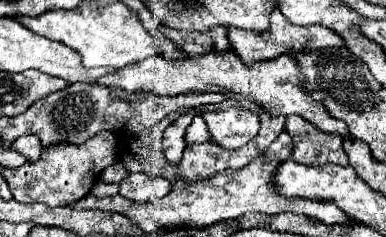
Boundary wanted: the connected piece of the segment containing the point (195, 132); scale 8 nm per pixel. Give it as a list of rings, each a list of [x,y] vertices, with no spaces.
[[[197,114],[195,120],[191,122],[191,126],[185,132],[185,142],[193,144],[193,142],[211,142],[211,134],[207,132],[207,124],[203,122],[203,118]]]

